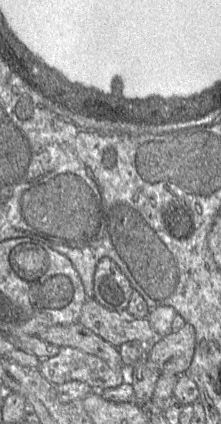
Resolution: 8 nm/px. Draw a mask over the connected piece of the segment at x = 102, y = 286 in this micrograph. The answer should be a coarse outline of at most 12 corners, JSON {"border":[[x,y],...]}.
{"border":[[102,258],[94,299],[123,311],[133,287],[117,264]]}

